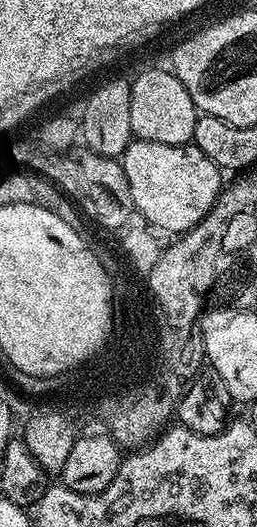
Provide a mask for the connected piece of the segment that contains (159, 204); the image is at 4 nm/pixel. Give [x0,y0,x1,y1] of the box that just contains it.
[121,140,224,236]

